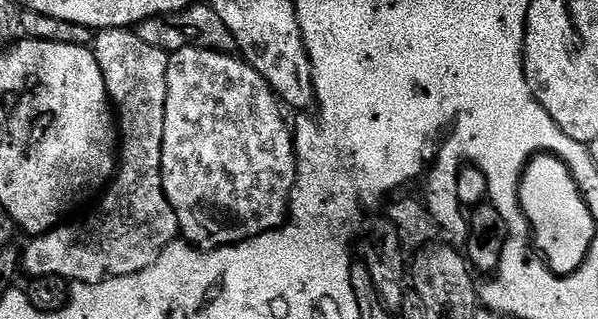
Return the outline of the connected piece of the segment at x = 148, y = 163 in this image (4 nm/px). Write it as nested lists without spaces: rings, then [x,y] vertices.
[[[101,29],[94,37],[94,52],[98,59],[98,67],[102,67],[102,75],[106,79],[106,91],[108,99],[114,106],[115,116],[118,118],[118,164],[116,167],[116,176],[112,178],[107,186],[106,192],[103,194],[104,202],[100,205],[100,214],[97,217],[88,217],[85,221],[76,221],[73,225],[69,223],[61,223],[49,233],[41,233],[33,236],[28,246],[22,249],[22,269],[29,278],[41,277],[42,275],[58,275],[69,283],[79,283],[81,285],[93,285],[99,281],[106,281],[109,277],[125,277],[126,275],[134,275],[138,271],[142,271],[146,267],[150,267],[154,263],[154,259],[158,259],[158,255],[171,243],[177,240],[180,233],[180,224],[178,223],[178,215],[174,215],[174,207],[170,207],[170,203],[164,194],[162,187],[162,131],[166,123],[166,71],[168,70],[169,54],[158,47],[150,47],[150,43],[145,43],[143,39],[138,39],[138,35],[132,29]]]

